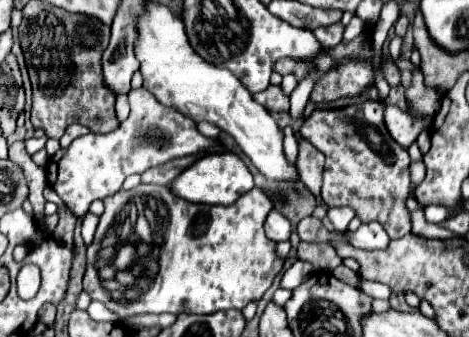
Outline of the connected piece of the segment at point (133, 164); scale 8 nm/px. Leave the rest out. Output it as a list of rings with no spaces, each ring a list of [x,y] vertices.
[[[145,88],[129,90],[131,114],[125,122],[119,124],[109,134],[87,134],[77,138],[67,150],[61,150],[53,156],[57,172],[53,178],[47,178],[47,184],[61,196],[61,200],[81,218],[93,200],[103,200],[109,194],[115,194],[125,178],[135,172],[145,172],[151,166],[163,164],[171,158],[195,154],[201,150],[223,152],[225,148],[217,140],[209,140],[197,132],[195,122],[179,114],[179,110],[161,106],[153,94]]]

